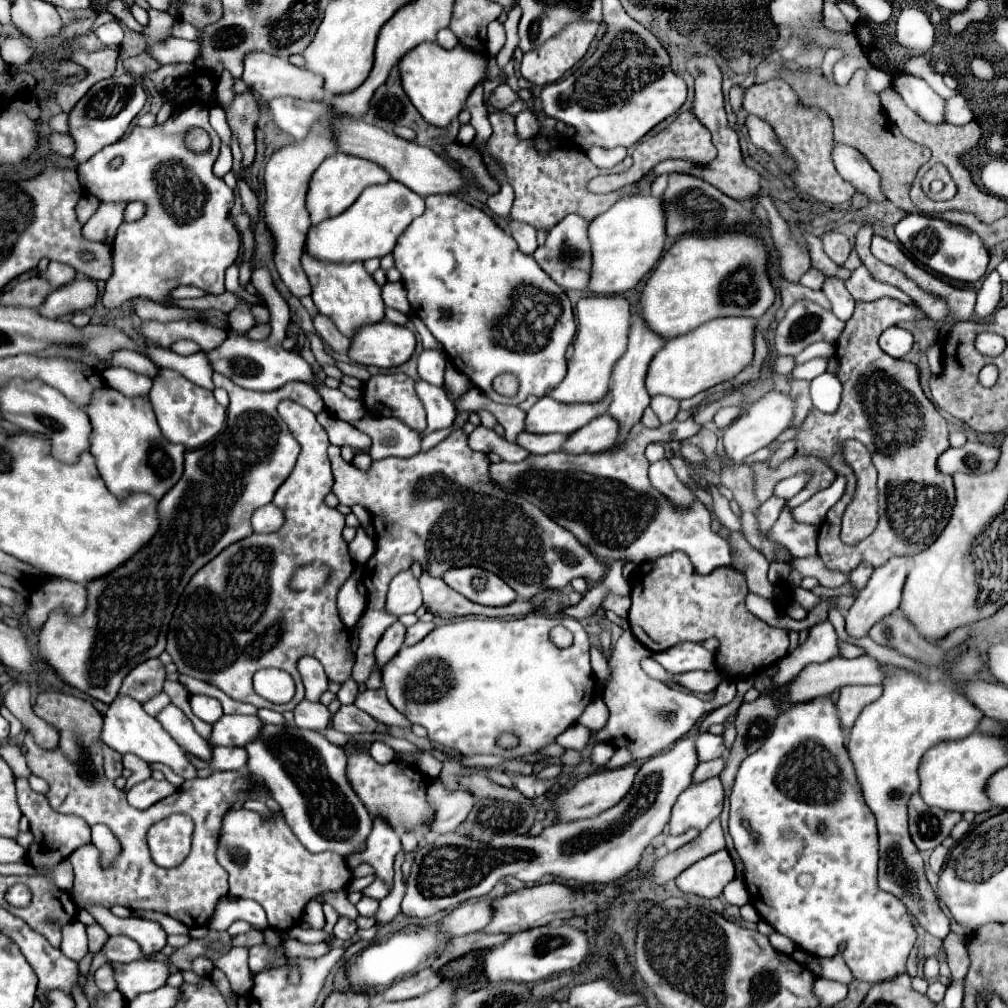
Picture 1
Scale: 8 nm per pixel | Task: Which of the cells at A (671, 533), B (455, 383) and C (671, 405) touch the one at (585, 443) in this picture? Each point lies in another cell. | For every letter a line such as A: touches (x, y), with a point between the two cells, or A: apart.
A: touches (586, 453)
B: apart
C: apart

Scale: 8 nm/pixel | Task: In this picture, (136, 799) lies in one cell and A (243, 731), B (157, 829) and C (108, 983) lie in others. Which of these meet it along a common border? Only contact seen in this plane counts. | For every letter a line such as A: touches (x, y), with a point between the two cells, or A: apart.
A: apart
B: apart
C: apart

